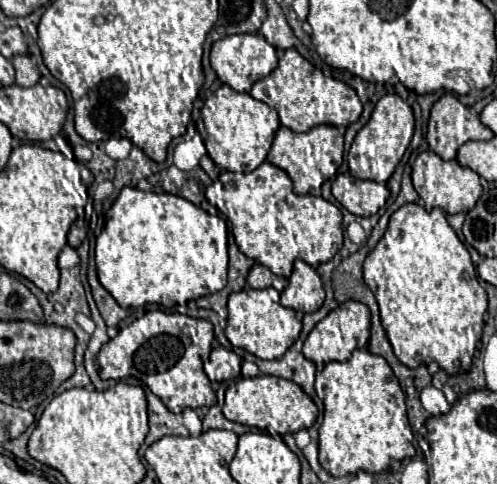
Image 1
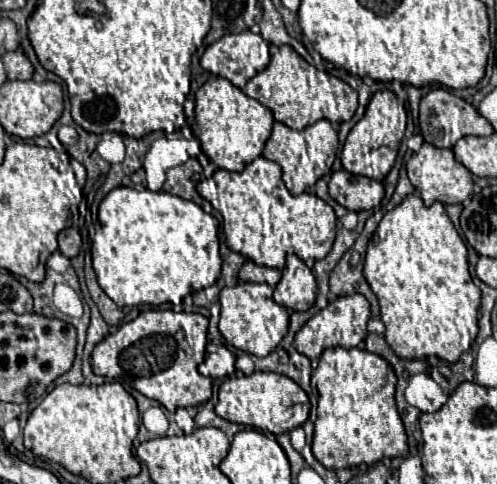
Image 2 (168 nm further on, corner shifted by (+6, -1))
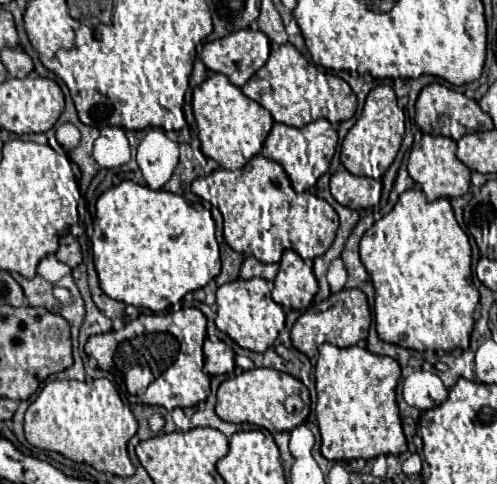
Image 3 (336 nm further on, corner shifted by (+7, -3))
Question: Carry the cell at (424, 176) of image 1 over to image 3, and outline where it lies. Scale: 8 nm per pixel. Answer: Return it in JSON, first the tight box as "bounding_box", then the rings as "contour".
{"bounding_box":[407,133,471,201],"contour":[[[427,133],[423,135],[421,143],[411,149],[407,169],[409,169],[411,179],[421,185],[421,191],[425,193],[427,201],[435,201],[439,197],[453,199],[453,197],[461,197],[469,191],[471,169],[457,159],[455,149],[457,149],[457,143],[451,137],[441,137],[441,135],[433,137]]]}

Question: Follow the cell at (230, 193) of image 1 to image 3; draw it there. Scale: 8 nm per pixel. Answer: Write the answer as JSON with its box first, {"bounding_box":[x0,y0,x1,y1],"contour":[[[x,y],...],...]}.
{"bounding_box":[191,155,339,263],"contour":[[[255,155],[243,169],[237,169],[237,171],[217,169],[208,176],[199,177],[191,183],[191,191],[221,211],[225,219],[227,245],[243,255],[253,255],[261,263],[279,263],[285,249],[293,249],[305,261],[313,261],[315,257],[323,255],[331,247],[335,239],[335,231],[339,227],[339,217],[325,199],[319,199],[313,193],[297,193],[291,187],[291,181],[285,169],[263,155]]]}

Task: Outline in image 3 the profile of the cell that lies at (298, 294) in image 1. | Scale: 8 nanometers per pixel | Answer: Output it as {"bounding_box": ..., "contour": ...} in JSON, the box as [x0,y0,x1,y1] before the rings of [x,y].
{"bounding_box":[273,249,317,311],"contour":[[[291,249],[285,251],[273,283],[273,301],[279,303],[285,311],[307,309],[317,293],[317,279],[313,269],[307,267],[305,261]]]}

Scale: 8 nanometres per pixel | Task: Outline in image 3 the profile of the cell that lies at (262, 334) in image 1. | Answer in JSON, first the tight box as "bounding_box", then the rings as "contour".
{"bounding_box":[215,279,285,353],"contour":[[[235,279],[233,283],[225,283],[217,289],[217,319],[215,325],[227,333],[237,345],[243,349],[251,349],[257,353],[265,353],[279,331],[285,325],[283,309],[271,299],[274,284],[265,279]]]}

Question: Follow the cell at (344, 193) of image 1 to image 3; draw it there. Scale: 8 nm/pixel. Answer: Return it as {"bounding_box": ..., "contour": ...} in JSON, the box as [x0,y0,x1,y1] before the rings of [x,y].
{"bounding_box":[331,169,381,209],"contour":[[[339,169],[331,175],[331,195],[349,209],[371,209],[379,205],[381,181],[357,177],[347,169]]]}

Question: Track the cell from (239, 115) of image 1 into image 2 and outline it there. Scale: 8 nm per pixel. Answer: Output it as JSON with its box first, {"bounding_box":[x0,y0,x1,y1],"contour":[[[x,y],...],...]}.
{"bounding_box":[195,77,274,171],"contour":[[[224,77],[208,79],[195,94],[195,120],[200,130],[197,138],[204,155],[226,171],[244,171],[256,157],[262,155],[262,149],[272,133],[274,117],[268,107],[256,99],[246,97],[238,87],[234,87]]]}

